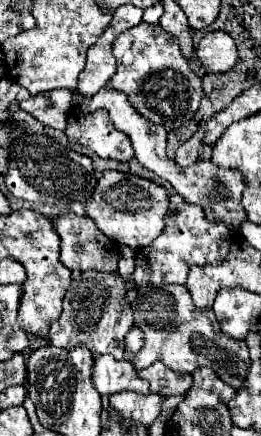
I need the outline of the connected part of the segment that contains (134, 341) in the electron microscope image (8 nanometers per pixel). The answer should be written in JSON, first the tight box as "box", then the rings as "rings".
{"box":[125,325,143,363],"rings":[[[137,325],[131,327],[131,331],[125,335],[125,359],[129,363],[133,363],[133,357],[141,351],[143,345],[143,333],[141,329],[137,329]]]}

